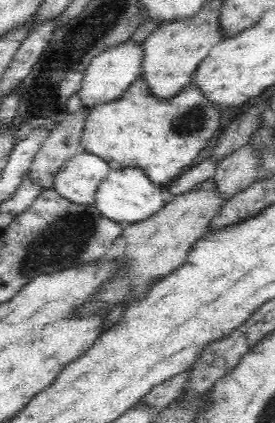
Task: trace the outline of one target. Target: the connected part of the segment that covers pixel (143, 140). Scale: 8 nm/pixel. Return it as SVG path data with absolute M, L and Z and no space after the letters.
M143 77L132 81L118 99L94 107L87 118L80 135L83 151L108 161L109 171L138 167L150 182L160 186L168 185L192 167L194 159L208 147L221 126L220 111L192 83L183 87L176 97L160 99L149 91Z

